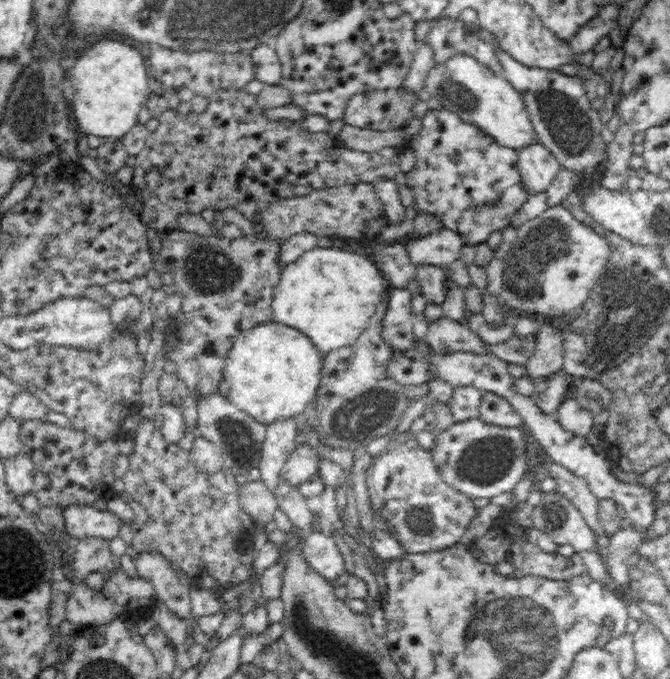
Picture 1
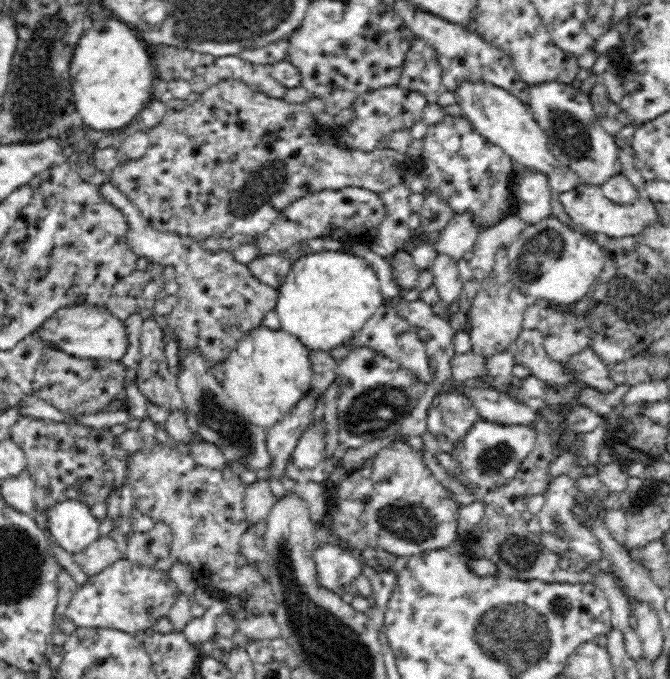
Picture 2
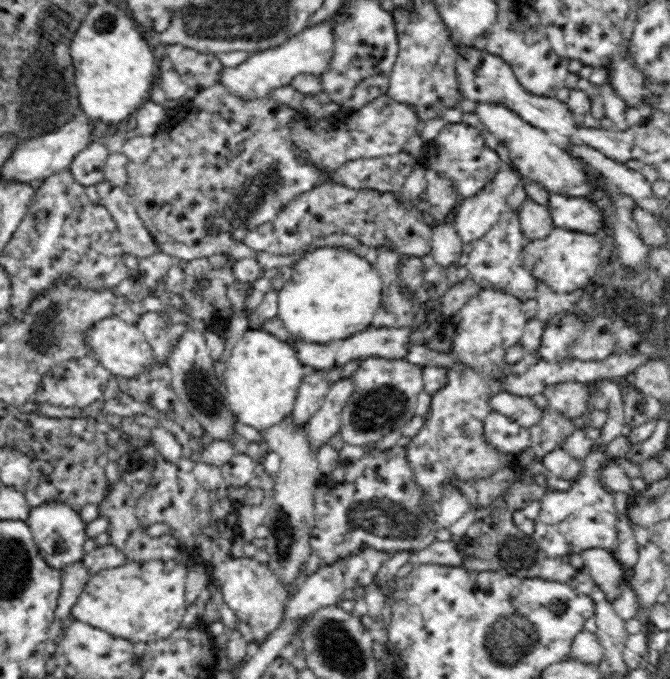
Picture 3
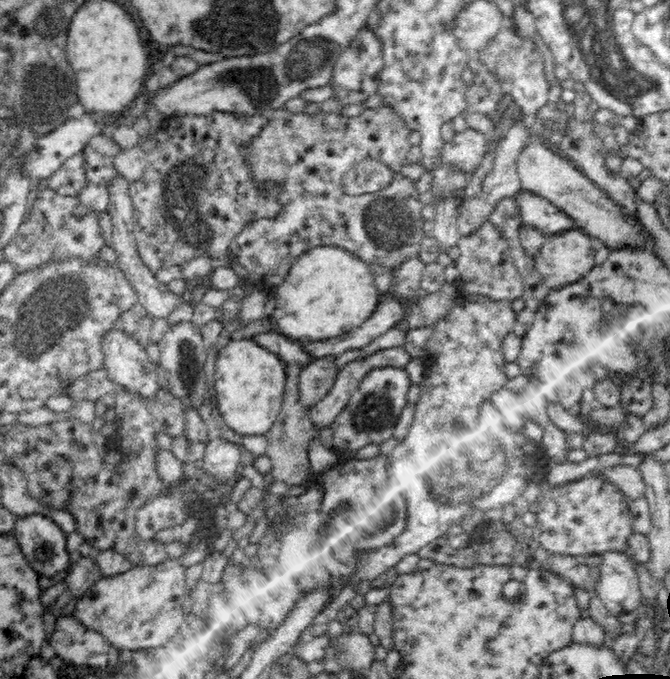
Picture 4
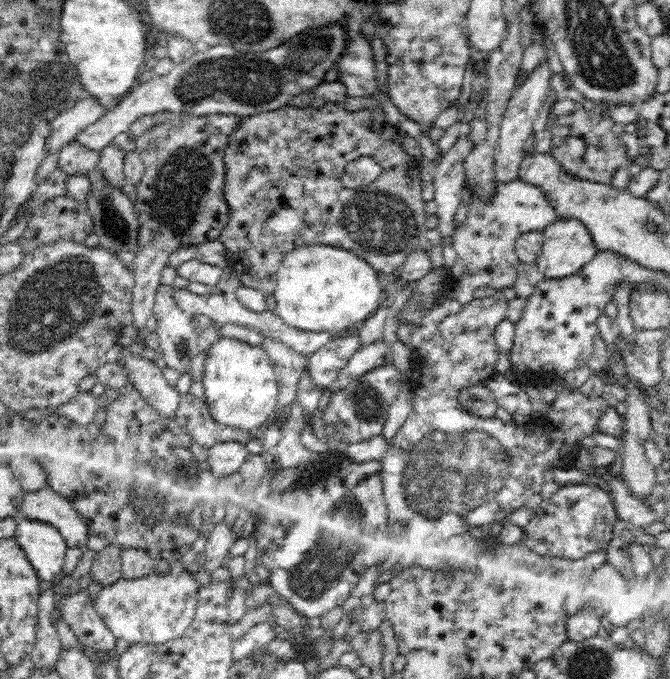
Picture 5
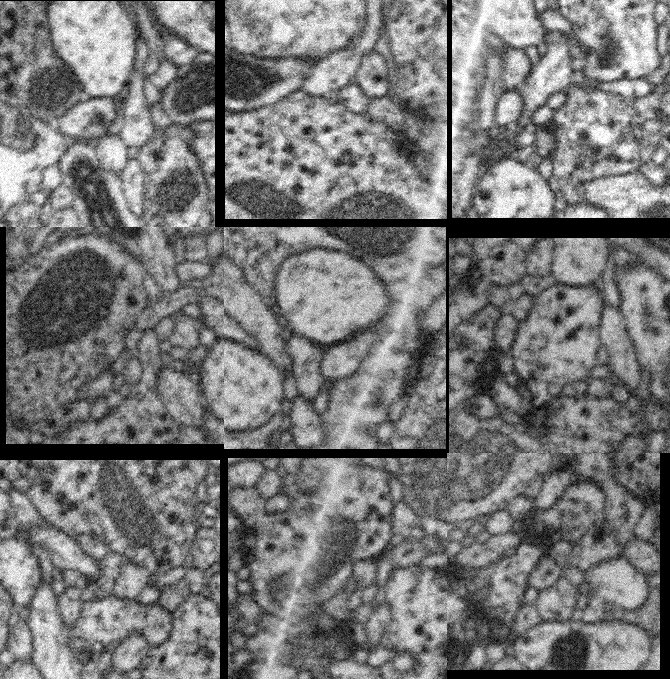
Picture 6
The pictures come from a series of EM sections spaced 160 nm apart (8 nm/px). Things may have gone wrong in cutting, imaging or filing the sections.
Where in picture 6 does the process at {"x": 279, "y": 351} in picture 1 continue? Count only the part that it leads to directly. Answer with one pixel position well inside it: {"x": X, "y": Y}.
{"x": 238, "y": 389}

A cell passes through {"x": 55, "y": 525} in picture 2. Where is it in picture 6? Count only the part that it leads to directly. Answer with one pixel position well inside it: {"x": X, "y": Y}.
{"x": 12, "y": 563}

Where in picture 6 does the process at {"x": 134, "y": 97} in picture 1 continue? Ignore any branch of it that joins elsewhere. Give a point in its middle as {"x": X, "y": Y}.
{"x": 93, "y": 34}

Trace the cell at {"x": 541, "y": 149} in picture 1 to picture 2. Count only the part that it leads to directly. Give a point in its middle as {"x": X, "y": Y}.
{"x": 532, "y": 198}

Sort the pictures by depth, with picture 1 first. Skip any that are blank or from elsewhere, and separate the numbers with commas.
1, 2, 3, 4, 5, 6

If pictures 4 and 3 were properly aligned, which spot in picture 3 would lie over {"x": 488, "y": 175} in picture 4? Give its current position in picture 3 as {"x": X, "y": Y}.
{"x": 493, "y": 171}

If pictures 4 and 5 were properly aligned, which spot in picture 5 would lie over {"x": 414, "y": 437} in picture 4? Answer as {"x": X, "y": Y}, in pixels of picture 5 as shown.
{"x": 412, "y": 431}

